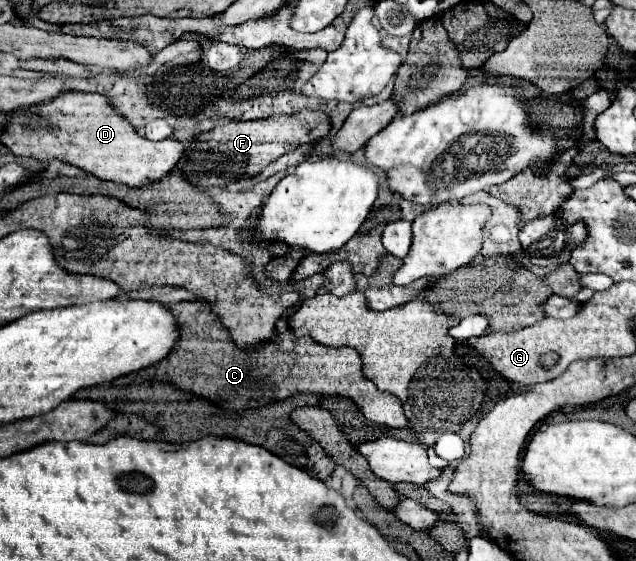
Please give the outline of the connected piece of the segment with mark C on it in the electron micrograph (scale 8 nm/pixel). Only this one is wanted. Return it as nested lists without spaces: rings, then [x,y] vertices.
[[[179,302],[171,304],[169,308],[173,310],[181,326],[181,340],[173,346],[167,358],[141,372],[125,376],[121,380],[123,384],[163,380],[175,384],[181,390],[205,396],[217,406],[239,410],[285,400],[299,392],[339,394],[355,400],[365,418],[375,424],[385,424],[391,428],[405,428],[409,424],[401,400],[393,394],[379,392],[377,386],[369,378],[365,378],[361,354],[351,346],[333,348],[315,342],[311,336],[293,336],[293,340],[267,340],[255,344],[253,348],[239,348],[237,344],[233,344],[229,330],[213,312],[209,302]]]

